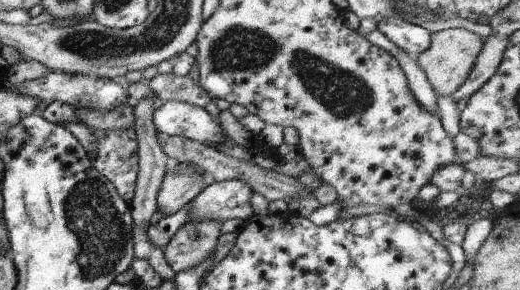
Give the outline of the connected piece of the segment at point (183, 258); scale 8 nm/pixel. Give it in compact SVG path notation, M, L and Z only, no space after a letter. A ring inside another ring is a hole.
M193 221L184 224L164 248L163 255L169 268L177 274L183 269L191 269L203 263L211 255L211 251L216 251L218 239L222 236L222 225L221 221Z

